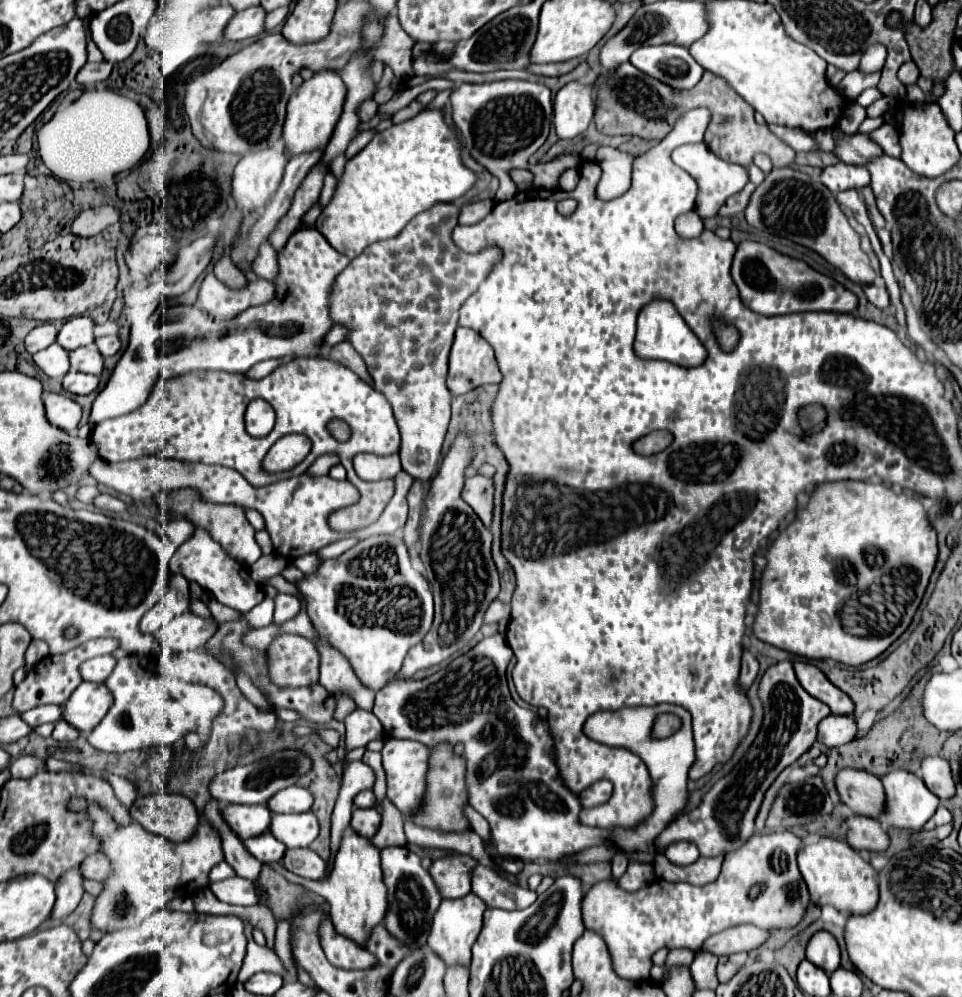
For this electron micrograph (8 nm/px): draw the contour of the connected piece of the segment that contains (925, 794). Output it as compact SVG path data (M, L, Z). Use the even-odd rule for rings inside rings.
M890 771L882 775L882 785L886 801L884 811L878 817L880 825L918 831L934 815L940 803L924 781L908 771Z

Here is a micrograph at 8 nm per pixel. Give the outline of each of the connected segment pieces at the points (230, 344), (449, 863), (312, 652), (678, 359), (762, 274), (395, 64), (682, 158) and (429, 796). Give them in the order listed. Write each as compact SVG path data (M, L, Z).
M315 227L298 230L290 235L284 249L278 253L280 275L276 279L276 297L258 307L242 311L236 319L226 323L214 323L204 311L194 307L166 307L162 313L166 349L170 349L170 359L176 359L180 375L192 371L228 371L228 373L246 373L252 365L266 359L284 359L284 357L322 357L324 335L334 325L330 317L330 295L336 283L336 277L350 265L350 259L338 253Z
M446 855L432 863L430 871L446 899L466 897L470 893L470 873L476 861L468 855Z
M282 635L272 641L268 651L272 651L272 679L280 687L318 681L318 651L308 639Z
M654 299L642 307L637 318L636 341L634 351L644 359L664 359L682 367L698 367L706 361L706 349L692 329L680 319L676 307L666 299Z
M742 241L732 261L732 279L740 291L742 303L760 315L784 315L798 311L838 311L854 313L858 299L834 279L814 271L804 261L780 255L778 251L754 243Z
M396 15L388 19L388 35L382 39L380 47L374 49L374 57L392 67L394 75L400 79L412 77L412 47L414 39L402 29Z
M696 143L696 145L680 145L672 151L672 161L678 167L688 167L688 173L696 179L698 183L698 201L696 201L696 213L706 219L706 217L714 217L718 213L718 209L726 203L728 197L732 197L734 193L742 191L744 185L748 183L748 171L740 165L732 165L720 157L716 157L704 143Z
M438 743L428 747L428 771L426 771L426 789L420 807L412 815L404 815L406 821L426 827L438 829L444 833L464 833L470 831L470 821L464 815L464 807L468 805L468 791L466 791L466 759L464 755L456 755L452 743Z

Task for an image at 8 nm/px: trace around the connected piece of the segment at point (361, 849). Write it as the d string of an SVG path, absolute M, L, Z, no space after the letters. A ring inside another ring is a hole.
M352 829L344 831L342 835L330 877L322 881L300 879L298 883L322 895L330 905L328 911L332 915L332 923L336 931L348 935L350 939L356 939L362 945L364 945L364 935L368 935L368 927L374 927L384 919L384 911L388 903L386 903L386 889L380 871L380 849L368 837L362 837Z

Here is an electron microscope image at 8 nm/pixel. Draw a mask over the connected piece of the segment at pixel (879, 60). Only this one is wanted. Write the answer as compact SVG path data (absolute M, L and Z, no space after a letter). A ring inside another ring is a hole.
M872 43L866 51L864 51L864 55L862 55L862 65L860 65L860 69L862 71L878 71L878 69L882 69L882 65L884 65L884 59L886 59L886 47L882 45L882 43Z

